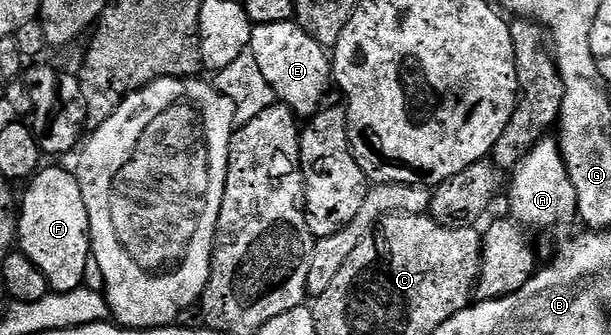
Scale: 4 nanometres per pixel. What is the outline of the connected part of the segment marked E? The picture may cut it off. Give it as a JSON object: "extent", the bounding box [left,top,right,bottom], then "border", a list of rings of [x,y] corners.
{"extent":[250,20,334,119],"border":[[[291,20],[286,23],[266,23],[255,26],[252,30],[250,51],[254,55],[254,59],[258,59],[258,71],[262,71],[262,76],[276,93],[276,101],[281,105],[287,105],[297,118],[311,119],[315,113],[319,113],[321,109],[325,108],[324,96],[327,95],[328,88],[333,88],[334,85],[333,58],[330,56],[329,50],[325,46],[319,45],[299,23]]]}

